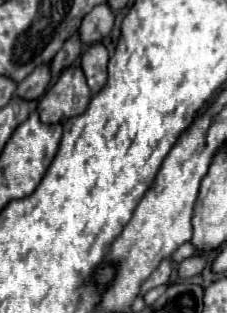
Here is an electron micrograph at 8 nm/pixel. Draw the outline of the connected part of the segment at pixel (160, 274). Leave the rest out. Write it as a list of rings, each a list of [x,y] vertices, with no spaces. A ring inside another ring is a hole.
[[[163,260],[157,268],[155,268],[155,272],[143,282],[143,286],[141,286],[141,292],[139,292],[139,296],[143,296],[145,292],[149,292],[151,288],[157,288],[157,286],[163,286],[163,284],[167,284],[167,280],[169,280],[169,274],[171,274],[171,262],[169,260]]]

